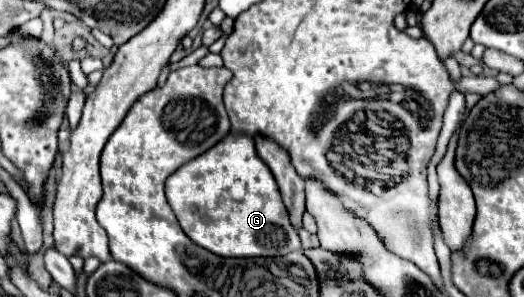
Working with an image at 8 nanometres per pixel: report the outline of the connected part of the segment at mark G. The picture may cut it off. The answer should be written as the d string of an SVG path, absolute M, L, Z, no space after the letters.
M227 133L215 147L201 153L193 161L179 167L165 183L165 195L179 219L185 235L221 257L281 257L291 251L301 251L301 239L291 225L289 211L283 205L281 191L269 167L259 159L253 137Z

